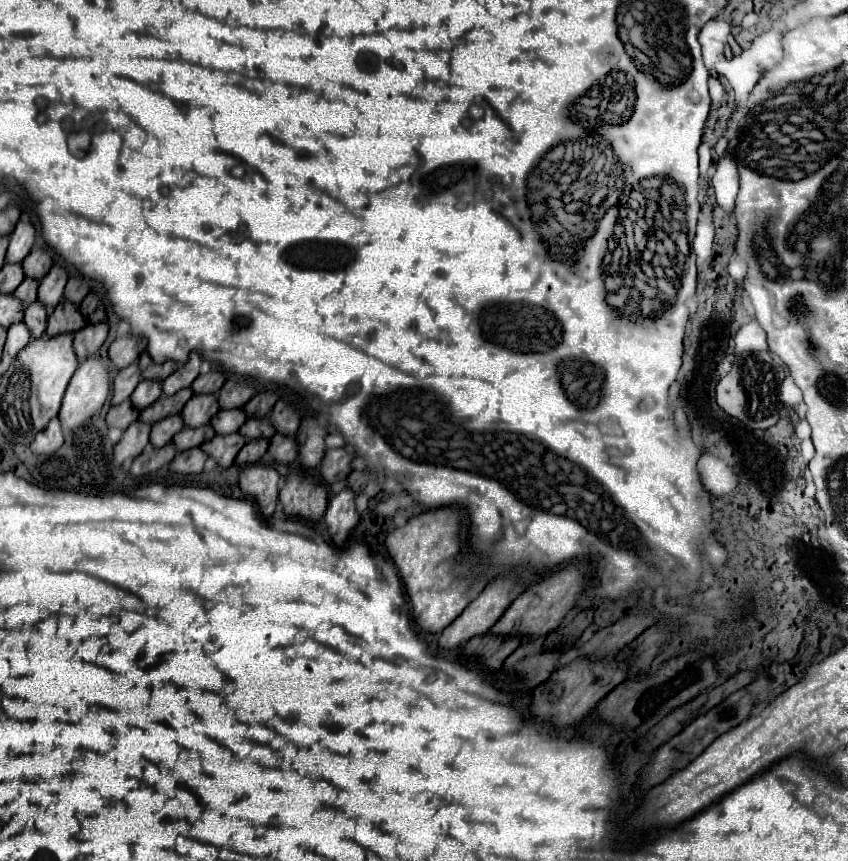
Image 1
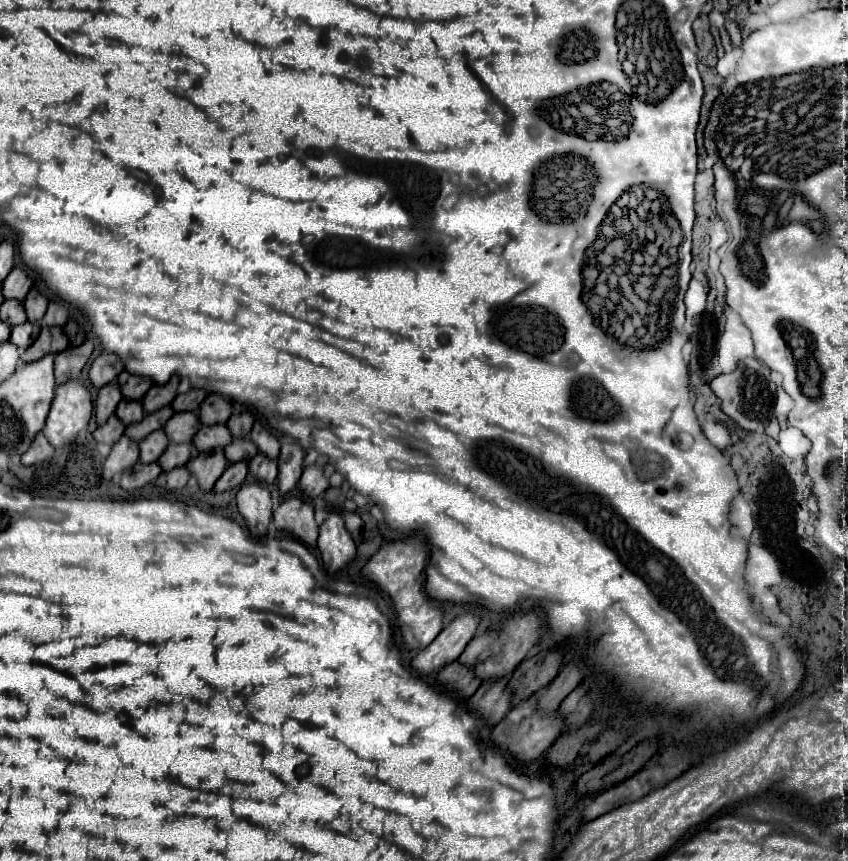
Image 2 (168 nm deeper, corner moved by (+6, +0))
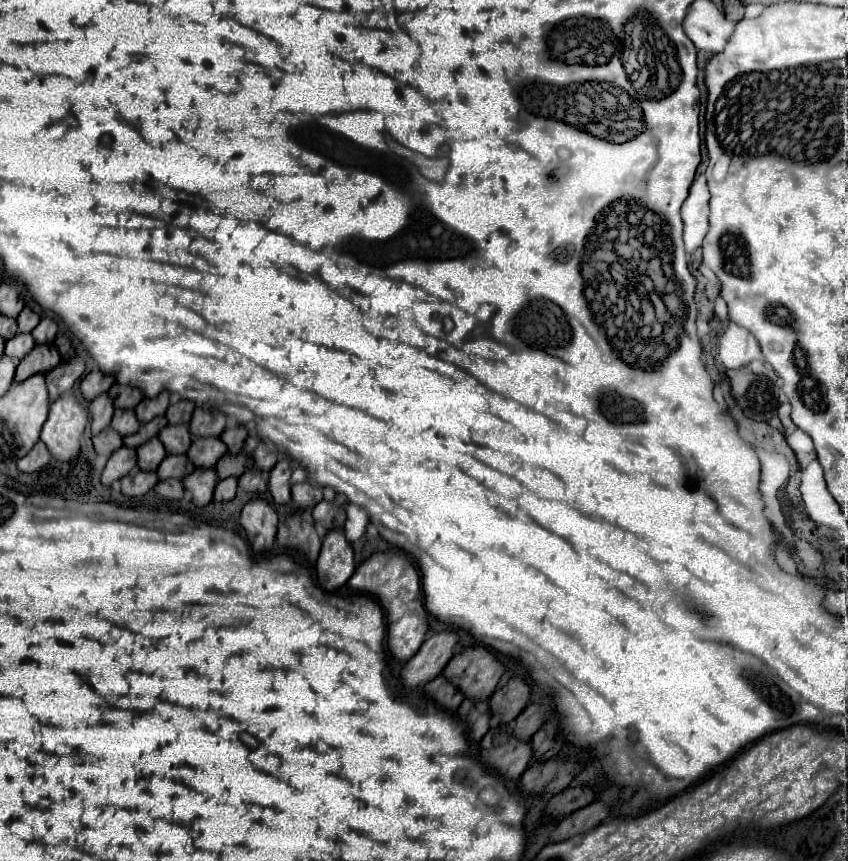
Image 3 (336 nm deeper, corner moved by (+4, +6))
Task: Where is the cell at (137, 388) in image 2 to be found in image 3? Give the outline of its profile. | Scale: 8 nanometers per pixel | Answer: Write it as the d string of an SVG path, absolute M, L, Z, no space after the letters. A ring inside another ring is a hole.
M118 386L116 392L114 390L110 392L110 396L114 396L114 404L118 408L134 408L144 398L142 390L132 388L132 386Z

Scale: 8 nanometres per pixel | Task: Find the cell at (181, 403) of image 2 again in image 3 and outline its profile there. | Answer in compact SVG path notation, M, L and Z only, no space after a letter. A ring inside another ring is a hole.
M178 400L178 402L170 404L168 410L166 410L168 424L188 424L194 406L196 406L196 404L190 402L190 400Z

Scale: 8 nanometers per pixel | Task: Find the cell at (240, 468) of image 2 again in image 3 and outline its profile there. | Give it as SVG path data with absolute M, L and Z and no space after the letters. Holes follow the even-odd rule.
M224 478L218 482L216 490L214 490L214 500L232 500L234 494L236 494L236 484L238 484L238 478Z

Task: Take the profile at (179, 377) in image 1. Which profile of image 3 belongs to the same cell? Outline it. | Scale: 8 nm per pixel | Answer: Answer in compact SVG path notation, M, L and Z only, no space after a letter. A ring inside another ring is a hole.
M162 390L156 398L144 398L136 408L136 416L140 418L140 422L148 422L152 420L154 416L160 416L166 412L168 408L168 402L170 402L170 392L168 390Z

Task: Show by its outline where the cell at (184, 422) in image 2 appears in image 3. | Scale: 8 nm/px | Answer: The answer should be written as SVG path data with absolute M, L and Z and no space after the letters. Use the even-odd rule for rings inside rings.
M176 424L176 426L166 426L160 430L158 438L164 442L166 450L170 454L186 454L190 446L190 430L186 424Z

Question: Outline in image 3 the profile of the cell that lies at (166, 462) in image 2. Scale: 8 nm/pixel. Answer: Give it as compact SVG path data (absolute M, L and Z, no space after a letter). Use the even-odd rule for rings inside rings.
M168 454L156 472L158 472L160 480L184 478L188 474L188 456L186 454Z

